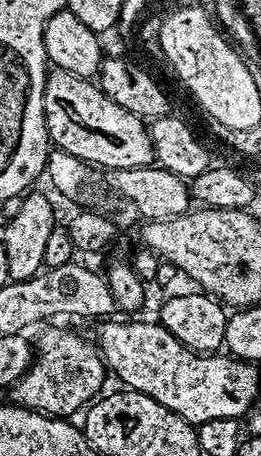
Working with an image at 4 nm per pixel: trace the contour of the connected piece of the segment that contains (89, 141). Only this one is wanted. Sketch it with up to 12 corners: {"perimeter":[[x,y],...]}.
{"perimeter":[[52,69],[50,141],[89,165],[154,161],[144,119]]}

